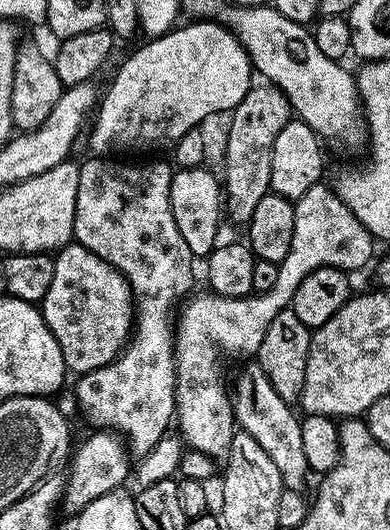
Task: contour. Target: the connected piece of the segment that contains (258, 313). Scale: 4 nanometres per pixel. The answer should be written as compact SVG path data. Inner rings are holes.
M320 181L317 185L313 185L313 189L309 189L309 193L305 193L305 197L294 200L295 216L293 217L293 245L289 245L289 253L285 253L285 257L279 263L279 272L277 273L277 285L273 285L273 289L269 289L265 293L256 295L254 293L245 299L234 299L233 297L225 297L214 293L206 293L207 295L192 294L190 298L182 304L181 310L177 315L175 324L175 418L174 422L179 423L178 432L181 434L183 441L190 450L199 450L201 453L210 455L216 461L222 460L223 455L226 456L230 452L231 444L237 439L237 424L235 422L234 407L232 405L232 396L229 394L228 384L223 384L223 371L219 368L219 350L223 350L227 355L251 355L254 356L259 350L261 341L265 341L265 329L269 329L269 321L273 321L273 317L277 317L277 313L288 310L291 305L291 298L297 289L297 285L301 285L301 281L305 281L305 277L309 277L309 273L313 269L321 269L322 267L336 267L348 273L354 273L358 267L363 267L371 259L371 246L373 240L371 234L365 229L365 225L361 225L361 221L357 221L357 217L353 217L353 213L343 204L341 197L335 194L330 186L326 187L326 182Z

